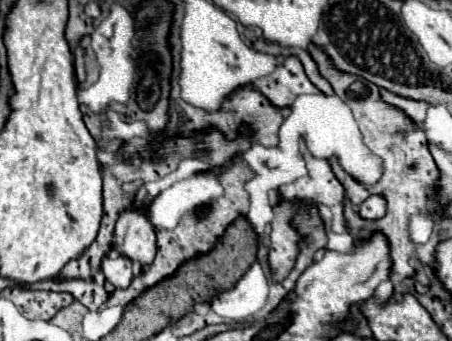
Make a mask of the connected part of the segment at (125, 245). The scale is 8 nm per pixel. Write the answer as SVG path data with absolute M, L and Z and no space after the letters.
M126 209L120 213L114 229L116 249L140 265L150 265L156 255L154 225L138 213L138 209Z

